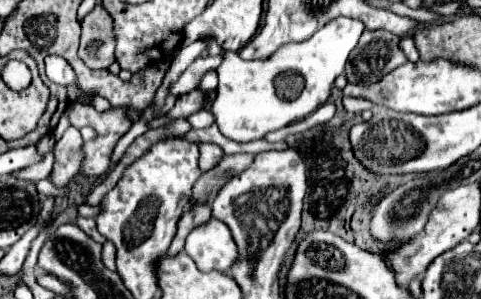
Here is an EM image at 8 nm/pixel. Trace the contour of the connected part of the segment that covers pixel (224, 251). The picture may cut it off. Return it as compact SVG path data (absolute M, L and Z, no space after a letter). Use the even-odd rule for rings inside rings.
M210 219L206 225L192 229L186 239L186 253L194 259L200 271L228 273L238 261L236 241L230 229L218 219Z

